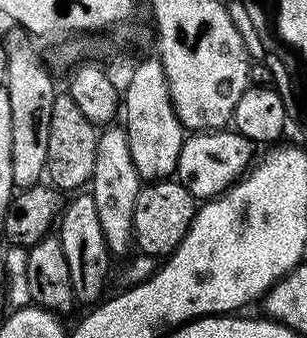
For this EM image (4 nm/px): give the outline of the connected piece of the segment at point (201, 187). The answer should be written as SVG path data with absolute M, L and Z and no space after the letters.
M227 128L215 131L196 131L185 136L182 151L178 155L175 180L190 191L190 195L197 199L211 199L220 196L225 189L253 164L253 142L247 141L241 133L229 131Z

